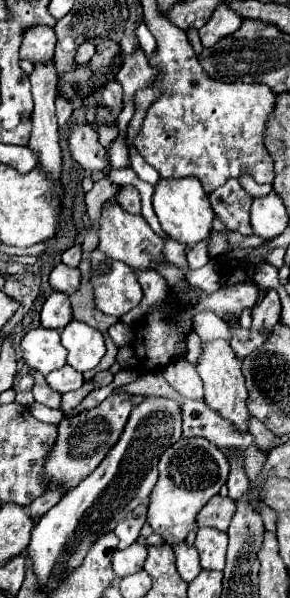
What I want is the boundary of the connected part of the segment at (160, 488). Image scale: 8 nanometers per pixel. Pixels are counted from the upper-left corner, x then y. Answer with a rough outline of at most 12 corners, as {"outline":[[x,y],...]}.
{"outline":[[207,439],[171,445],[159,459],[147,521],[183,543],[229,475]]}

